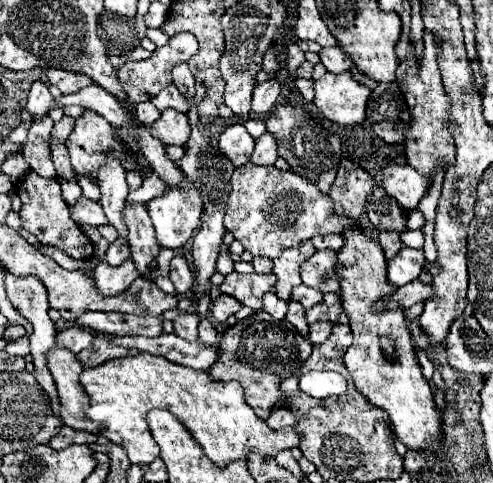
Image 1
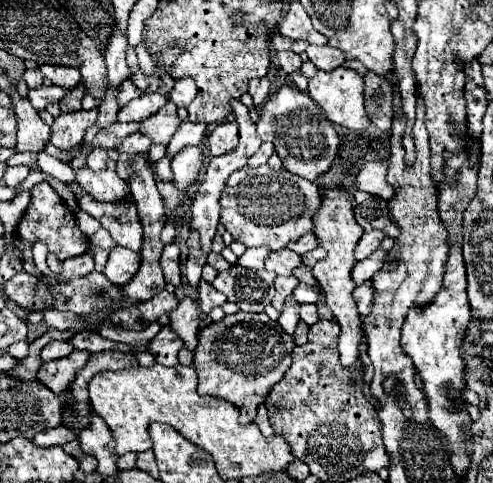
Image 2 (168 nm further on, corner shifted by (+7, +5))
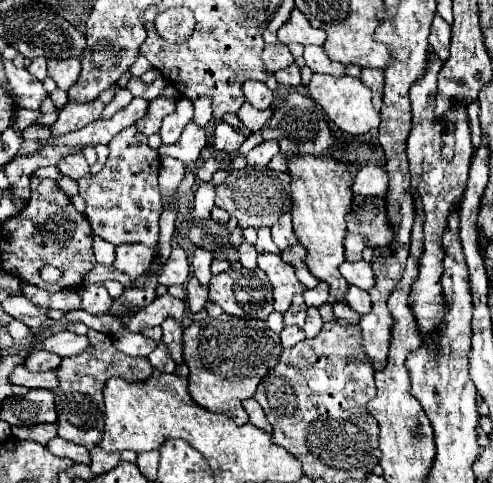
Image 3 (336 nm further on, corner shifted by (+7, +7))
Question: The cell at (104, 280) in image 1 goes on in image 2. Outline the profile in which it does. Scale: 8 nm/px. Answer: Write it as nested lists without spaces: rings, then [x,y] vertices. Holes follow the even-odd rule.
[[[116,247],[106,263],[106,271],[104,275],[114,283],[114,285],[124,285],[128,283],[136,271],[140,267],[140,253],[136,251],[128,251],[124,247]]]

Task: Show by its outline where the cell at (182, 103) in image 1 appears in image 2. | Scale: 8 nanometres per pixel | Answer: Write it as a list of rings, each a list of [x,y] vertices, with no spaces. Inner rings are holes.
[[[144,93],[142,97],[130,101],[128,105],[124,105],[118,111],[118,123],[130,123],[130,121],[142,121],[150,115],[154,115],[164,103],[168,101],[168,97],[158,95],[158,93]]]

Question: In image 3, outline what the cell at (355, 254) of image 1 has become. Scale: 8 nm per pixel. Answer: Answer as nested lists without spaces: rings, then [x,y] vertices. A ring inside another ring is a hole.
[[[286,155],[288,173],[292,173],[292,221],[296,235],[300,237],[300,245],[306,247],[308,257],[306,265],[312,275],[320,281],[328,283],[330,297],[334,301],[344,299],[348,291],[348,283],[340,275],[338,267],[344,263],[344,237],[348,233],[346,215],[352,207],[352,177],[348,169],[334,161],[332,157],[314,157],[314,155]]]

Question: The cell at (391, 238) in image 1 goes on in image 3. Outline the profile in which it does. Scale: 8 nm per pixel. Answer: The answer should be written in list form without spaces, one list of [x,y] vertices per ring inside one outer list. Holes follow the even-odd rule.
[[[348,233],[344,239],[344,247],[346,247],[346,261],[360,261],[362,251],[366,247],[366,239],[356,233]]]

